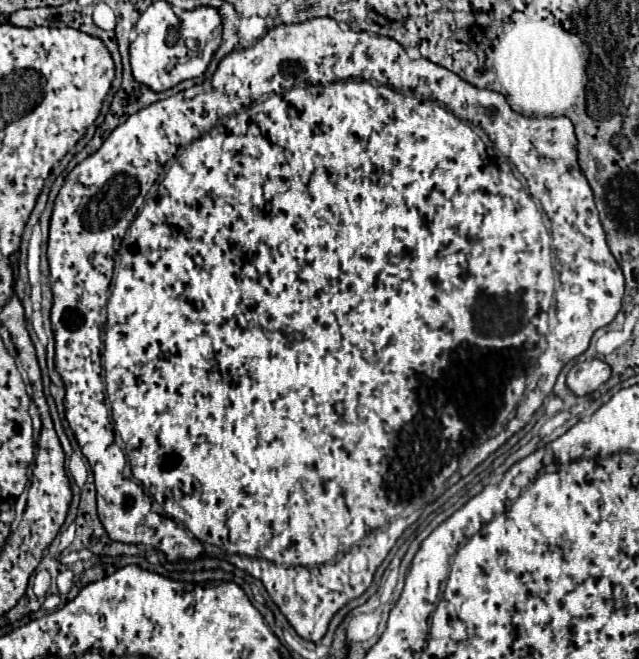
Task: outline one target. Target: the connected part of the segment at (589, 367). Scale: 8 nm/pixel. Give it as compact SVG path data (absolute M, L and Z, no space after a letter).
M586 360L580 364L574 364L572 370L568 372L566 384L576 396L584 396L588 392L598 390L608 378L610 378L612 368L604 360Z

